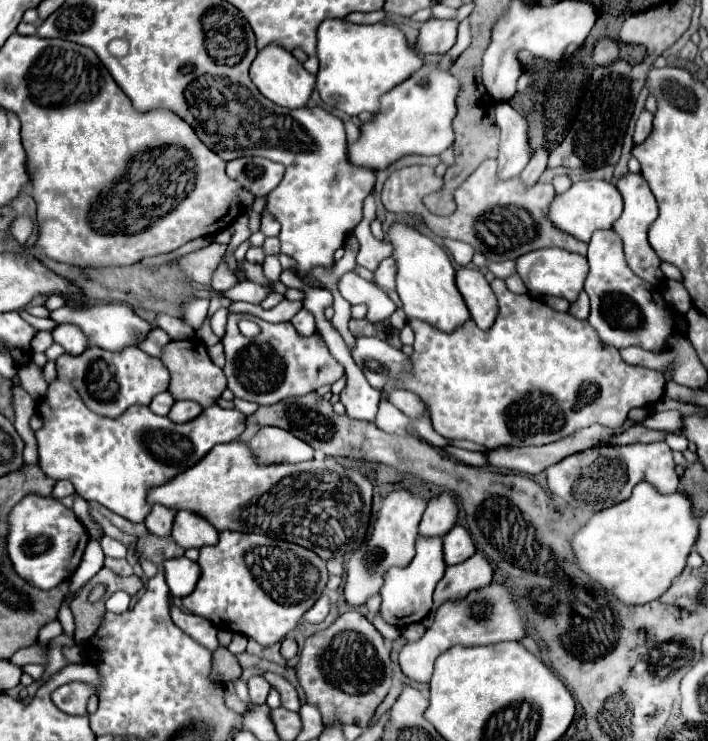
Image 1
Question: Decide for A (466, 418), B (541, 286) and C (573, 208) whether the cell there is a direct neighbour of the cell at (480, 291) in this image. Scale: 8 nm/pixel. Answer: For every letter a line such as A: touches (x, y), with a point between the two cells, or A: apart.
A: touches (496, 313)
B: apart
C: apart

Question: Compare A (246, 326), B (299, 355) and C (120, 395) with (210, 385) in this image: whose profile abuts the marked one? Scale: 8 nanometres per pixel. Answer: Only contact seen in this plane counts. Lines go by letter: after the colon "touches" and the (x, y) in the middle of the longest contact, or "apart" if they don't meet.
A: apart
B: touches (225, 376)
C: touches (168, 372)

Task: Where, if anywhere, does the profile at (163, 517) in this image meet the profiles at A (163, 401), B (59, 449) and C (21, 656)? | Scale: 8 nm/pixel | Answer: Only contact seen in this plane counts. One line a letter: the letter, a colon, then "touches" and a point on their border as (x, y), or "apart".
A: apart
B: touches (149, 513)
C: apart

